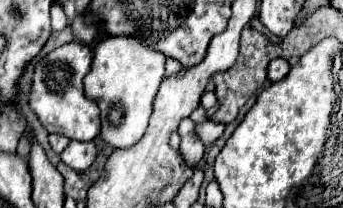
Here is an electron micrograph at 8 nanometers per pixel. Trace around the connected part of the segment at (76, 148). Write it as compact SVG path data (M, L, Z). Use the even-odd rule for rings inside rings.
M71 141L67 149L61 153L61 161L75 171L85 171L97 157L97 145L93 141L81 143L81 141Z

